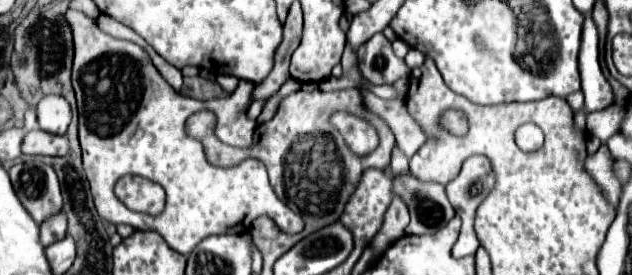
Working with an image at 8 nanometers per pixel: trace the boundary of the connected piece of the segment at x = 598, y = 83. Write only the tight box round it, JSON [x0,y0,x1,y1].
[574,16,612,130]

